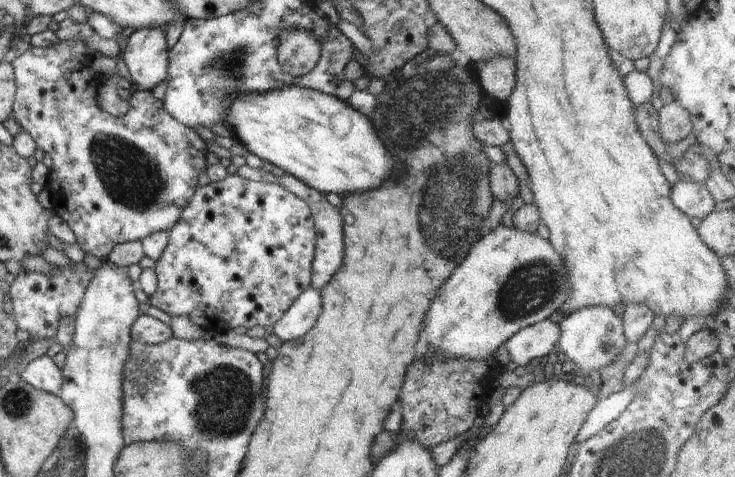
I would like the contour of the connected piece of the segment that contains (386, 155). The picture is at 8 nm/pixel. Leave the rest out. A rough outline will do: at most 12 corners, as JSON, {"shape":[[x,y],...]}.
{"shape":[[289,85],[230,96],[249,153],[325,195],[396,160],[347,100]]}

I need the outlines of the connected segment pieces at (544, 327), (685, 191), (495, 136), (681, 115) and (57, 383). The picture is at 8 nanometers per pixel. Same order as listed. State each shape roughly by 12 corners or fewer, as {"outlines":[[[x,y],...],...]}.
{"outlines":[[[550,318],[504,344],[518,366],[541,365],[561,330]],[[680,177],[671,201],[690,218],[706,218],[717,206],[705,182]],[[481,104],[472,132],[483,145],[510,143],[501,119]],[[674,100],[659,106],[668,144],[693,134],[691,116]],[[42,355],[26,366],[21,379],[57,395],[63,372]]]}

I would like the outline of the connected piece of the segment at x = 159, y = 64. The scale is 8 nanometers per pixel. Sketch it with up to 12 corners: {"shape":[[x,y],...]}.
{"shape":[[138,28],[122,51],[132,83],[167,78],[164,28]]}

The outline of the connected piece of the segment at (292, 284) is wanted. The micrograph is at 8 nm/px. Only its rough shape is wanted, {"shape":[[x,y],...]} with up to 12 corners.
{"shape":[[274,180],[199,186],[151,306],[268,328],[311,287],[315,224]]}

